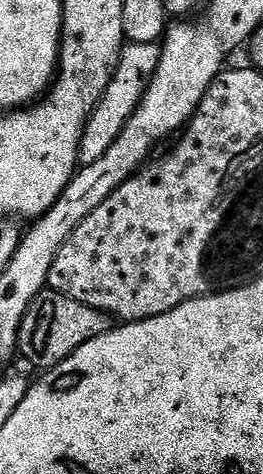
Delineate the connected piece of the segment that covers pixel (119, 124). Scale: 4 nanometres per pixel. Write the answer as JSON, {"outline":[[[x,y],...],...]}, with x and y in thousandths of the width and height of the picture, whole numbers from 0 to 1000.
{"outline":[[[490,89],[460,103],[452,135],[422,160],[422,177],[407,177],[376,219],[323,257],[323,276],[293,314],[293,338],[308,350],[361,346],[361,338],[376,338],[376,329],[392,329],[392,321],[407,321],[407,312],[422,312],[422,304],[437,304],[452,278],[468,278],[483,253],[498,253],[513,228],[536,215],[536,205],[551,200],[551,190],[582,165],[608,124],[612,99],[589,89],[574,93]]]}

